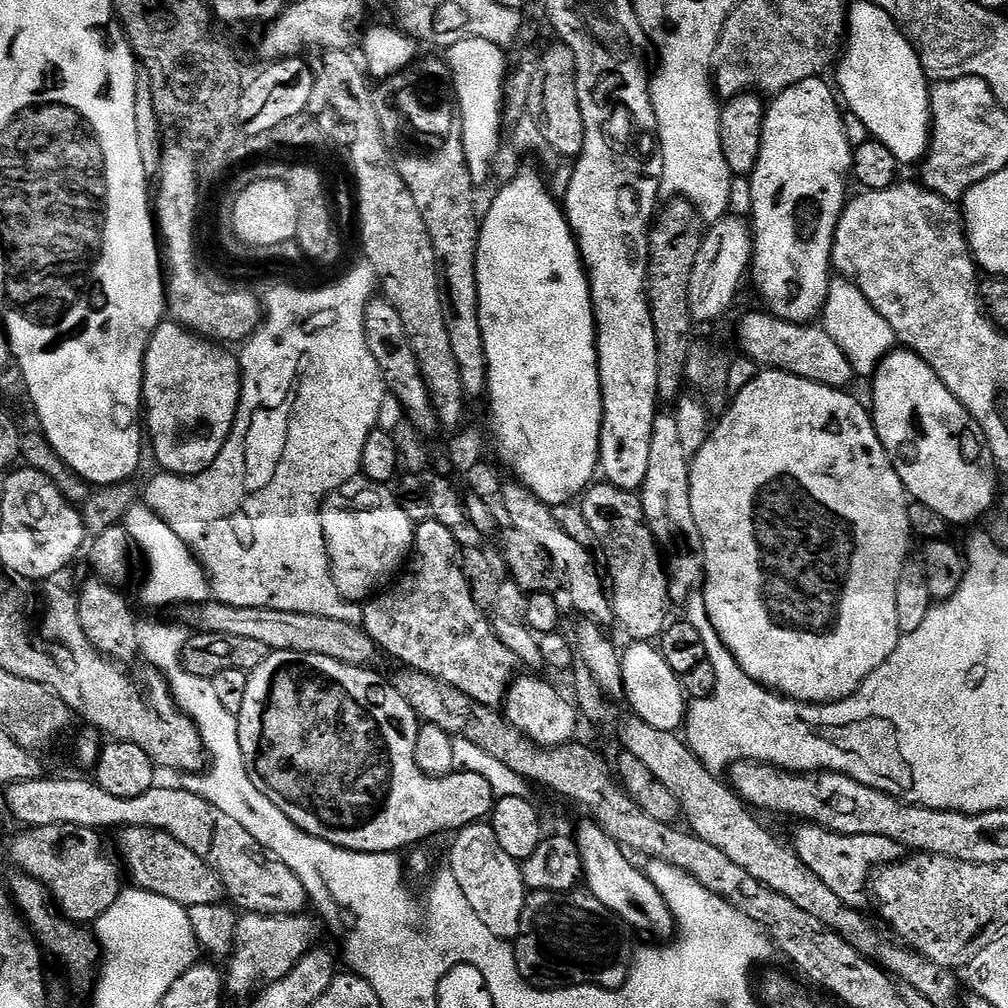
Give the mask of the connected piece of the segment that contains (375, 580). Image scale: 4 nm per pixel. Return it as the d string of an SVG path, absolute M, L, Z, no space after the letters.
M367 478L351 480L324 497L320 513L324 547L329 557L340 563L334 568L334 576L340 579L339 587L350 587L352 580L360 576L360 592L364 598L371 597L396 564L403 565L412 551L414 521L406 518L402 506L396 504L395 495L388 490L385 485L374 484Z

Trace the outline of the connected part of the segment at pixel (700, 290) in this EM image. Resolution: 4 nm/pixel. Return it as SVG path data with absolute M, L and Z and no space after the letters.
M725 218L717 220L704 233L704 241L700 243L698 258L692 267L690 274L690 286L688 287L688 309L693 321L708 324L711 320L716 320L719 316L724 316L732 308L732 303L736 300L736 295L740 292L740 283L744 280L744 275L749 275L750 265L754 260L754 232L743 219Z

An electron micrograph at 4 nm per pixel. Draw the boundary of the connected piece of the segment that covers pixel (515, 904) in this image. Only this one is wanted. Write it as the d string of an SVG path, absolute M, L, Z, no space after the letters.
M479 823L459 829L451 840L452 849L448 852L451 883L464 895L464 901L470 906L470 910L474 910L485 931L499 940L511 941L511 936L515 937L520 931L520 907L523 906L526 895L517 865L500 854L493 843L491 831Z

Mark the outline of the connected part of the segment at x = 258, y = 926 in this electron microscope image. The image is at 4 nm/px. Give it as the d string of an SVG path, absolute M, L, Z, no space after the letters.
M244 914L236 922L236 938L230 953L226 988L231 992L255 989L265 982L271 982L289 972L301 956L313 947L312 924L307 915L262 916Z

